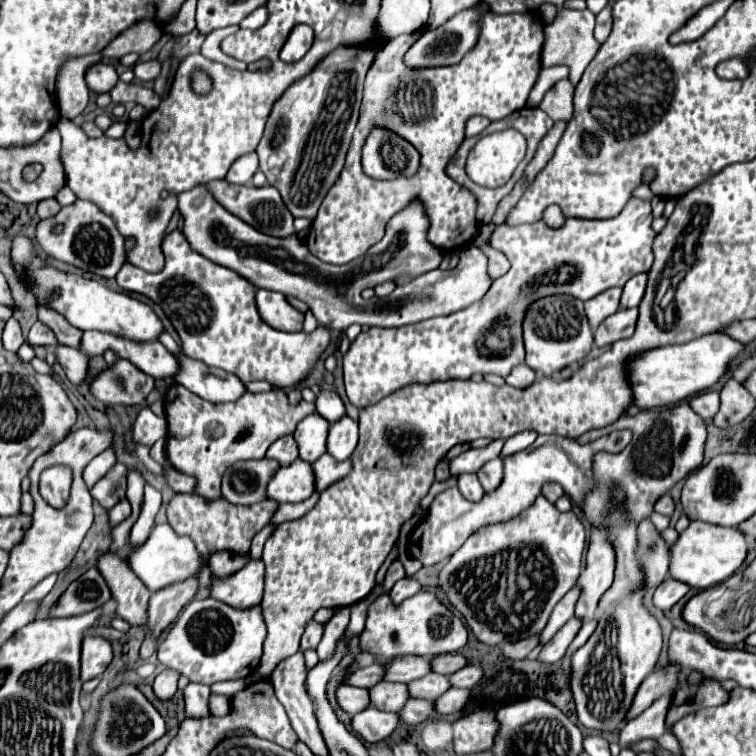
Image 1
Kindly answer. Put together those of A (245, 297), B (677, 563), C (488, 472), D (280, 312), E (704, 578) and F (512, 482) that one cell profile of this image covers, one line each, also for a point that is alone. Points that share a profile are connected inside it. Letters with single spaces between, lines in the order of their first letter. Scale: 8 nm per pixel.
A
B E
C
D
F

